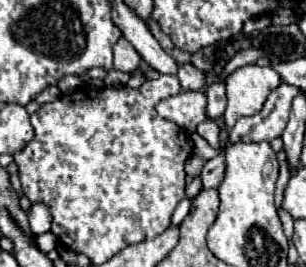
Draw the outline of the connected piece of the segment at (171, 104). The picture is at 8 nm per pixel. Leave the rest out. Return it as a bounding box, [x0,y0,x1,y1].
[157,91,207,133]

